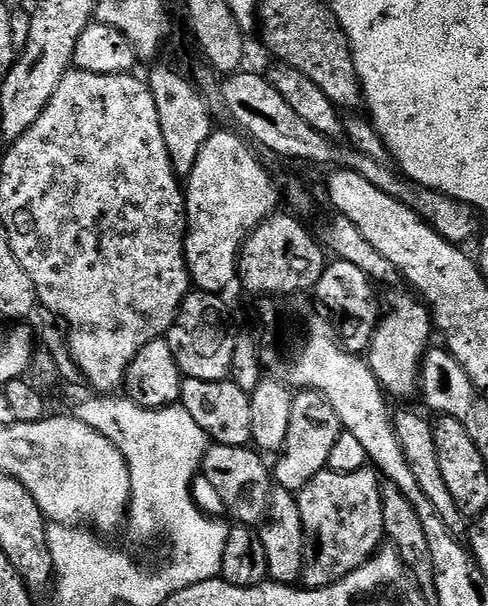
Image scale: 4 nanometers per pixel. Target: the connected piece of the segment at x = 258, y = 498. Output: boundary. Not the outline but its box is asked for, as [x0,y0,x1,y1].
[203,443,274,526]

